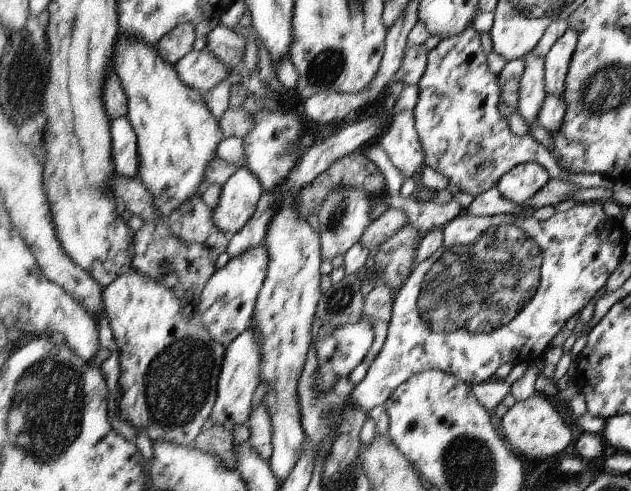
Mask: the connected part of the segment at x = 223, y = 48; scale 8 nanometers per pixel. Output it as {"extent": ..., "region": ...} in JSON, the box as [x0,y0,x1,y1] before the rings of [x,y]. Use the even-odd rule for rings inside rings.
{"extent":[205,24,245,72],"region":[[[219,24],[206,35],[205,49],[217,57],[230,72],[244,59],[245,39],[228,26]]]}

